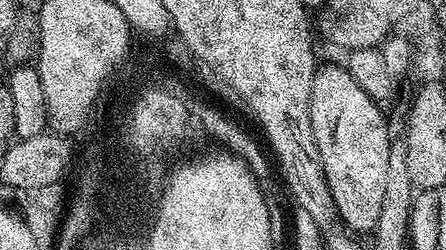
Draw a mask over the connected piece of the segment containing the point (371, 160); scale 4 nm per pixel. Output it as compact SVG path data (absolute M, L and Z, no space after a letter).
M328 64L317 67L314 82L310 86L310 126L314 130L314 142L318 146L318 154L322 158L322 166L326 174L326 182L330 186L330 194L334 194L334 202L338 206L338 214L349 229L366 228L372 230L381 213L382 198L387 186L387 163L390 161L392 140L388 137L388 120L380 113L381 105L354 82L347 67Z

